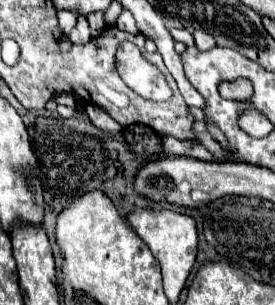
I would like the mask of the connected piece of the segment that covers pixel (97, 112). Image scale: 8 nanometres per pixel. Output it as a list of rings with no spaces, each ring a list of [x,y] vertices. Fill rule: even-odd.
[[[87,103],[87,115],[91,119],[91,123],[103,131],[109,131],[109,133],[119,133],[121,131],[121,125],[117,121],[113,121],[101,107],[93,105],[93,103]]]

